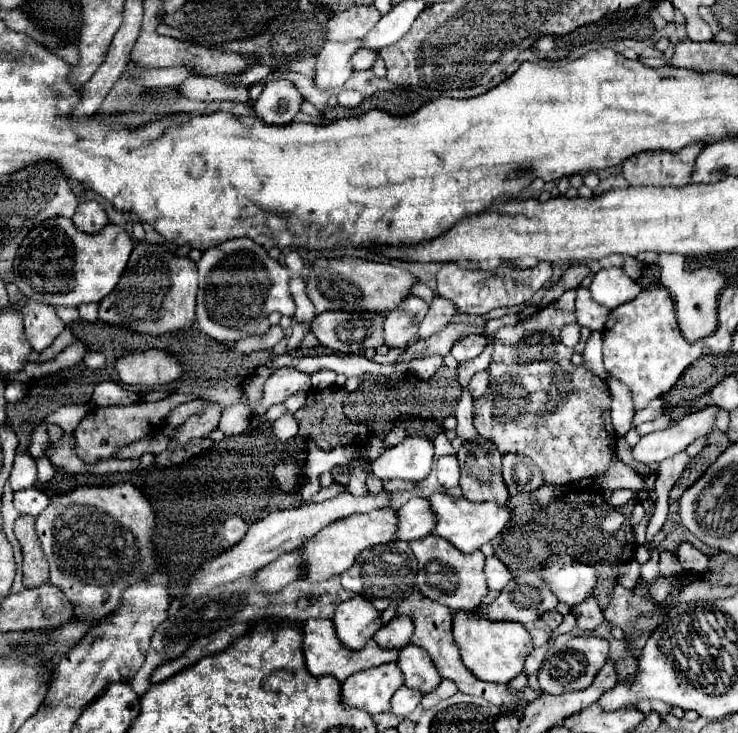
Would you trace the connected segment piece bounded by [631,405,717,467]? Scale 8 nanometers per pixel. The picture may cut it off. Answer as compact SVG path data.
M709 405L697 413L687 415L685 419L663 431L649 433L641 437L641 441L633 447L633 459L637 463L657 467L663 459L685 451L699 437L707 437L715 429L715 419L717 407Z

